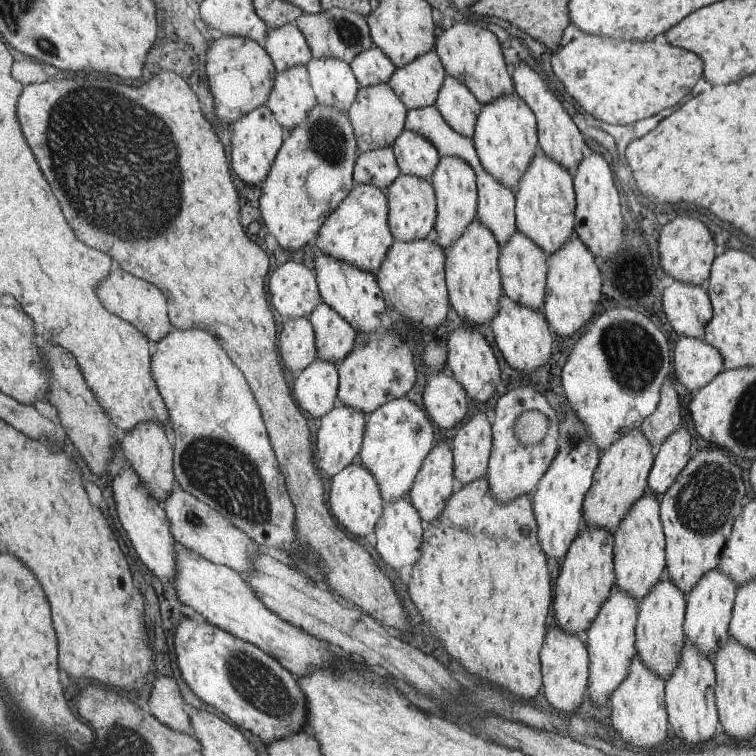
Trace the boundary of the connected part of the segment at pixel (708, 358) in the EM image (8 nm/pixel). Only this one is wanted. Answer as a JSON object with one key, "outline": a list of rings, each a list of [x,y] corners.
{"outline":[[[691,337],[676,342],[674,376],[693,394],[721,374],[724,366],[720,350],[710,342]]]}

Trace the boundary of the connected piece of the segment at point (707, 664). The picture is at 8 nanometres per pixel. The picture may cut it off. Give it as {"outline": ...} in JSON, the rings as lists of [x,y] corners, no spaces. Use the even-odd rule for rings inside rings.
{"outline":[[[687,643],[667,683],[667,710],[672,730],[680,742],[702,744],[710,741],[718,728],[719,717],[715,702],[716,674],[713,660],[704,656],[696,644]]]}

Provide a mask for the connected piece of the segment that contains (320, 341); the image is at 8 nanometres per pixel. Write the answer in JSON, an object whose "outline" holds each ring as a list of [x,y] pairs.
{"outline":[[[320,302],[310,314],[315,327],[315,347],[319,348],[320,358],[339,365],[352,353],[354,327],[334,308]]]}

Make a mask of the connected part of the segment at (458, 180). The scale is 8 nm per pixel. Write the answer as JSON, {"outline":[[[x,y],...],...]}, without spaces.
{"outline":[[[440,155],[439,167],[432,174],[432,182],[439,200],[435,227],[438,239],[435,242],[448,249],[463,237],[464,230],[478,218],[478,176],[464,158]]]}

